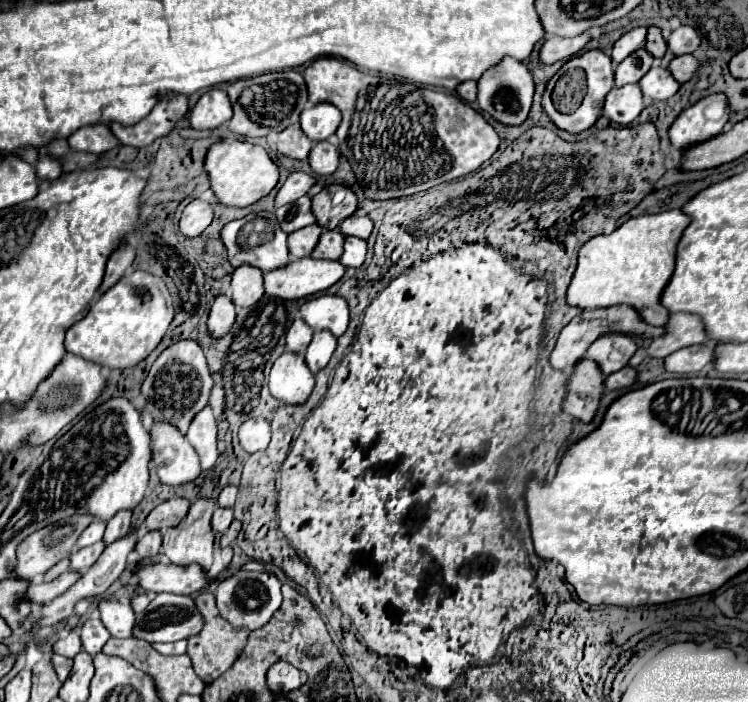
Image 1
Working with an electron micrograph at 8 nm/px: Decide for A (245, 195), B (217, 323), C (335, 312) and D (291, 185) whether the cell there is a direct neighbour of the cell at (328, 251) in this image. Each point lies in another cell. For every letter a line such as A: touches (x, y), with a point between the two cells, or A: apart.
A: apart
B: apart
C: apart
D: apart

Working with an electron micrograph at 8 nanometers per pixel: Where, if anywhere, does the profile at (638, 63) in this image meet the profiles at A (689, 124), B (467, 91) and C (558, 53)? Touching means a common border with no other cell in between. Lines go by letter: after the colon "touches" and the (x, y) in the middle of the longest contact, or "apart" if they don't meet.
A: apart
B: apart
C: apart

